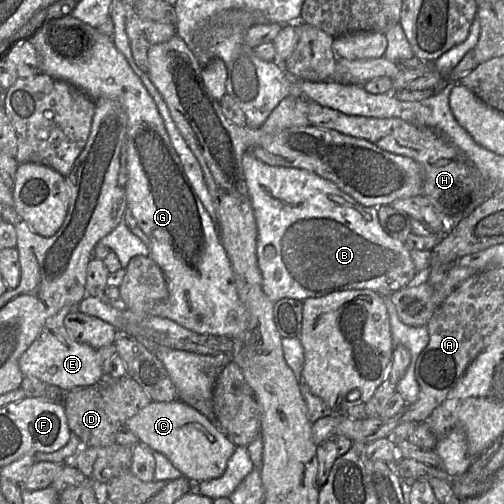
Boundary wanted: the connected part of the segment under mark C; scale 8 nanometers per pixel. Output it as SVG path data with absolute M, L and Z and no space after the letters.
M180 400L153 402L125 422L139 442L153 452L165 455L182 476L194 484L213 480L223 475L236 445L213 421Z

